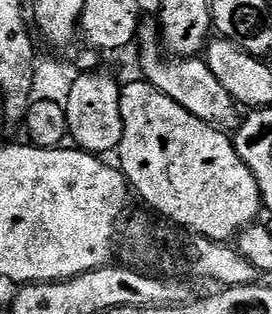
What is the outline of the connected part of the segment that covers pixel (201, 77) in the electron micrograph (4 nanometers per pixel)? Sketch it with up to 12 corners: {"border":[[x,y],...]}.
{"border":[[140,22],[142,78],[188,116],[220,129],[237,104],[202,58],[168,57]]}

